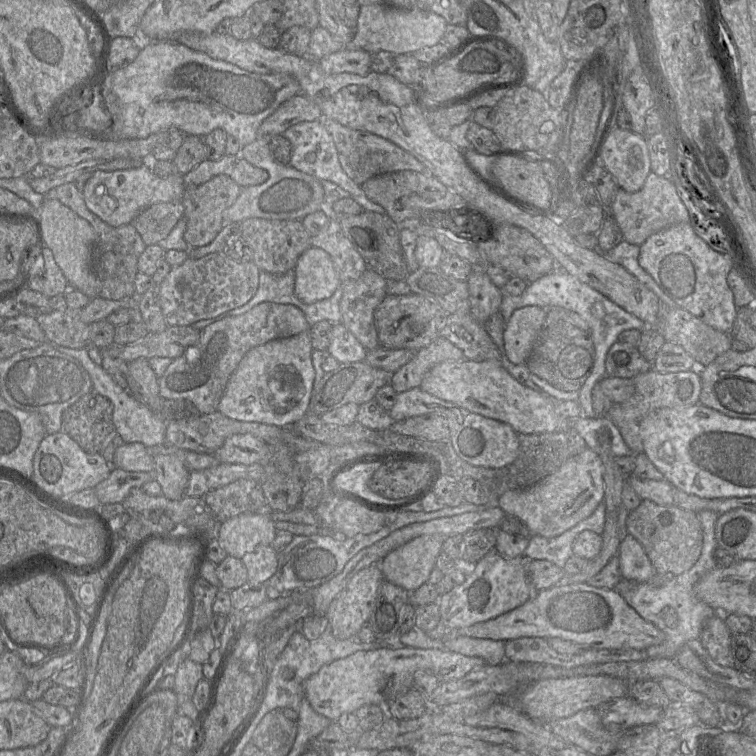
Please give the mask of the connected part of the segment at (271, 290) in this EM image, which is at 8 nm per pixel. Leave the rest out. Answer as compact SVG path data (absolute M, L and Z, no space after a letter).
M294 270L282 275L273 275L261 272L258 291L249 302L239 308L224 313L217 318L201 320L192 326L198 330L202 330L209 324L225 317L241 315L262 302L279 303L280 299L285 296L294 296L299 298L295 295L295 279L296 276Z

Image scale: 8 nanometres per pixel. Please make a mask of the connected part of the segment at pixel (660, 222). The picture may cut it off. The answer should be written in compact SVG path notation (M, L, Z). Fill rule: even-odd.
M651 172L637 192L619 189L612 204L612 217L621 229L624 241L642 245L650 236L672 225L690 222L689 211L669 179Z

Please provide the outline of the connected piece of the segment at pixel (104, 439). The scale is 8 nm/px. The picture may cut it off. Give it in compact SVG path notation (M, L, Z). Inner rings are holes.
M93 390L63 413L62 431L87 453L102 453L118 435L113 412L111 400Z

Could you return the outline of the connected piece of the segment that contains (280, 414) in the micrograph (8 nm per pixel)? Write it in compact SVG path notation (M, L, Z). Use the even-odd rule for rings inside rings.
M310 332L270 341L250 350L240 362L230 378L218 409L234 409L249 417L278 427L292 427L305 417L312 403L323 402L324 371L322 370L323 352L315 350Z

